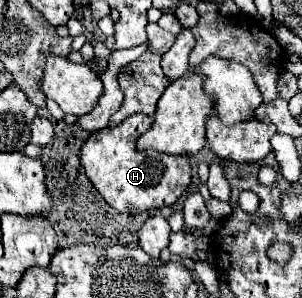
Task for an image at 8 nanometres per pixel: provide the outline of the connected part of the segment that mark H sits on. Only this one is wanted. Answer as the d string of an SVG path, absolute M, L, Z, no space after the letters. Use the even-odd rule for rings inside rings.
M144 114L128 116L118 126L94 132L80 148L80 164L102 198L118 212L146 212L154 206L172 206L190 186L188 156L166 156L156 150L138 152L136 140L152 126L152 118Z

